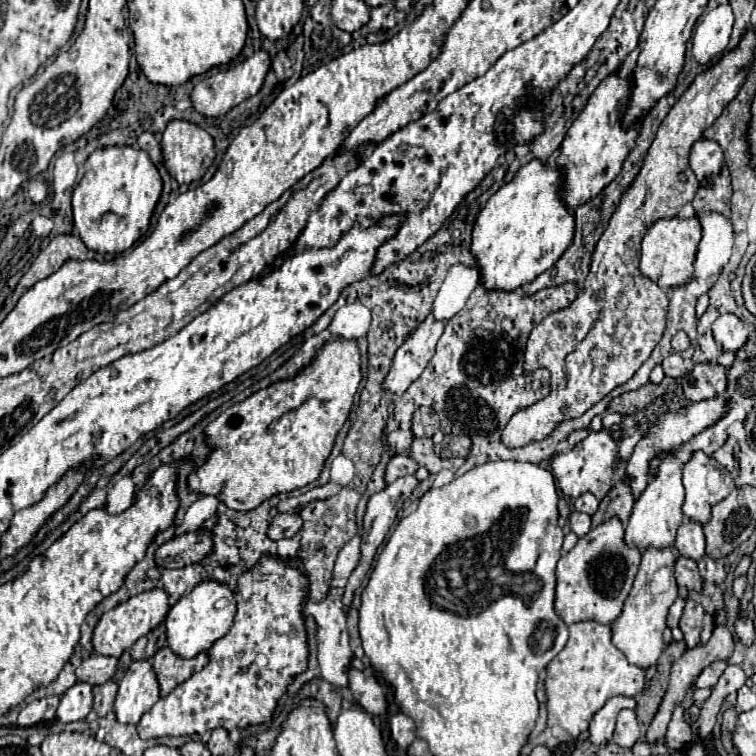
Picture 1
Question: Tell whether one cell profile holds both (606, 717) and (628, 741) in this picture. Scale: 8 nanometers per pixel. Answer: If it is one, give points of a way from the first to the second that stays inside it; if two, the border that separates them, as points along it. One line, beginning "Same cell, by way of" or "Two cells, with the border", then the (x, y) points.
Two cells, with the border (611, 742), (614, 734), (614, 729), (616, 726), (618, 713), (625, 708), (635, 709)

